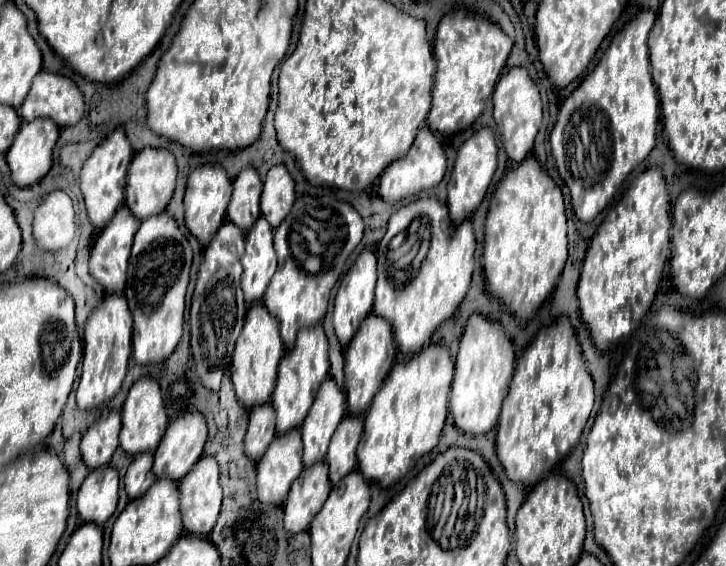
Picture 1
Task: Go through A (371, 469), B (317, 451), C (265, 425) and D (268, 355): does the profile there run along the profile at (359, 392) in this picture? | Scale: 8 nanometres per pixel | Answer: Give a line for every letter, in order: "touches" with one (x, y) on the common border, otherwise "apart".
A: touches (384, 380)
B: touches (345, 401)
C: apart
D: apart

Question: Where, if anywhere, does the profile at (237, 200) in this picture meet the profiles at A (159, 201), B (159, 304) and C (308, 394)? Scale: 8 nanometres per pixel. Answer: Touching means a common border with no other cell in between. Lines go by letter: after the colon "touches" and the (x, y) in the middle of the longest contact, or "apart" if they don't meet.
A: apart
B: apart
C: apart

